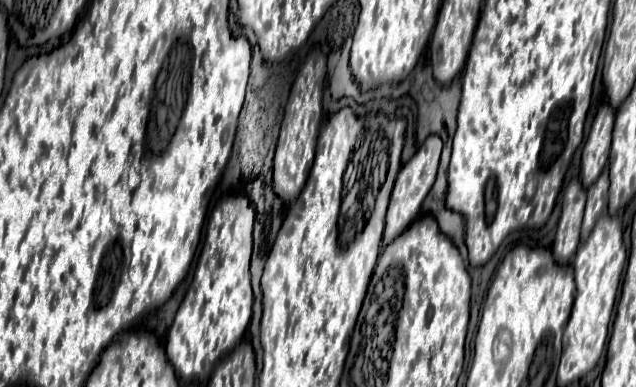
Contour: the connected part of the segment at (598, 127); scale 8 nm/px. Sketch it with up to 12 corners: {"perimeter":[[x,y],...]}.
{"perimeter":[[601,105],[583,147],[581,183],[599,179],[609,159],[615,111]]}

